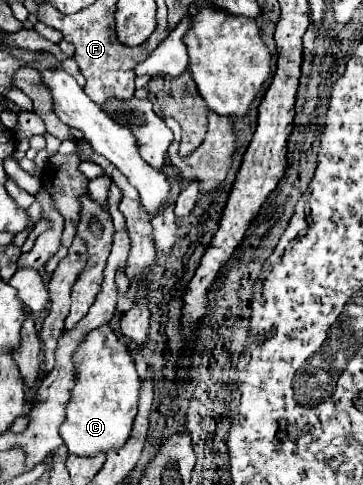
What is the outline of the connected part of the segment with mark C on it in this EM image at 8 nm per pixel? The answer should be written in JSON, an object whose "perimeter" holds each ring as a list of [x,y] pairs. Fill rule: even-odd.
{"perimeter":[[[103,325],[87,335],[81,349],[75,353],[77,383],[71,391],[67,417],[59,427],[59,435],[71,455],[93,457],[111,449],[121,449],[131,435],[131,425],[137,415],[137,399],[141,379],[125,343],[117,339],[109,325]]]}

